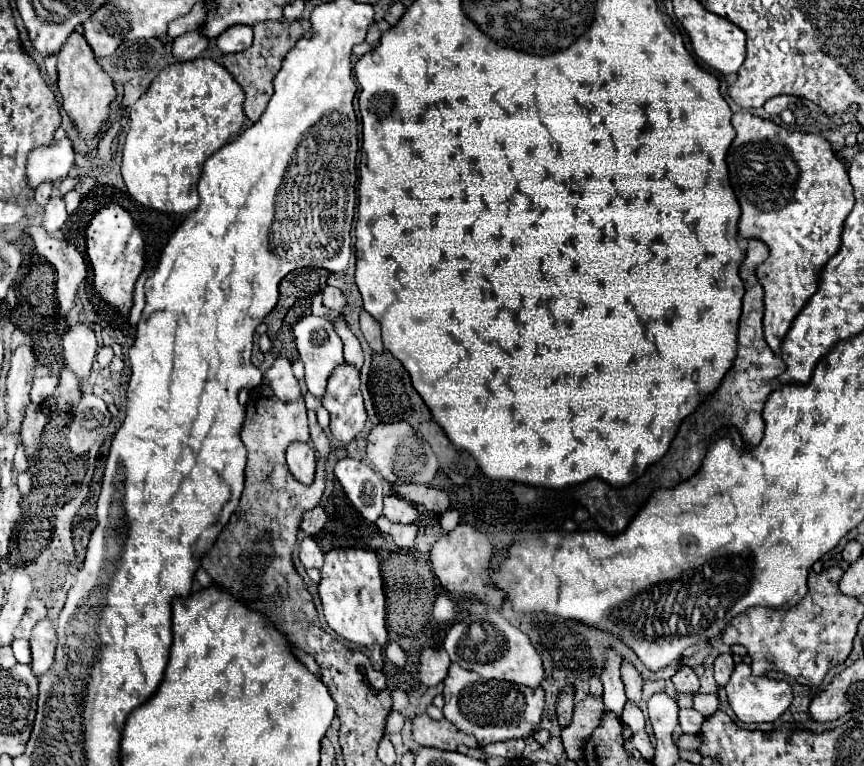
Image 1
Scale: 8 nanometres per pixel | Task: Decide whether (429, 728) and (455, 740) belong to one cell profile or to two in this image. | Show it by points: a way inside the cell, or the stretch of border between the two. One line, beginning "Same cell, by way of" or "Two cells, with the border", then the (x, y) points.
Same cell, by way of (442, 734)

